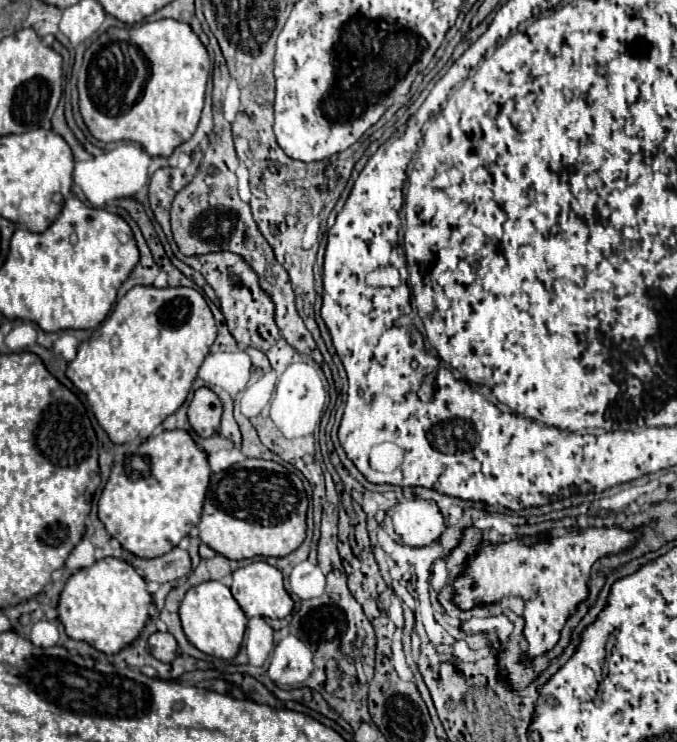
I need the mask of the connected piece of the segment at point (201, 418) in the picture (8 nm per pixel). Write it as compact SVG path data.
M199 388L193 394L193 400L189 402L189 422L195 428L195 432L203 438L213 436L221 422L221 400L217 394L209 388Z

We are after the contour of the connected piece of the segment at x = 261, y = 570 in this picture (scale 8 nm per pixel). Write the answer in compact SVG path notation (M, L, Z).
M257 560L257 562L251 562L251 564L235 570L231 592L233 592L235 600L239 602L239 606L243 608L247 618L251 618L251 616L285 618L293 610L293 604L295 604L283 586L283 574L275 566L267 564L265 560Z

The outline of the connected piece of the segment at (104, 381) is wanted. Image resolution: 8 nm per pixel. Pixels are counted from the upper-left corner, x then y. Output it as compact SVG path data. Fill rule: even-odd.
M133 286L117 300L113 312L103 320L95 334L97 338L81 342L75 360L69 362L67 378L87 396L95 418L107 436L115 444L125 444L135 438L149 438L155 426L185 402L197 370L215 342L217 326L205 298L193 288Z

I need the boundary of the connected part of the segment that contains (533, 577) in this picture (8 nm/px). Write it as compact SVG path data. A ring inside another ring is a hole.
M587 528L583 532L569 530L565 536L549 538L549 536L537 536L537 538L519 538L505 544L489 544L483 542L483 548L469 560L467 572L455 580L455 604L463 610L469 610L477 604L489 604L489 602L501 602L505 596L519 596L525 602L525 640L527 640L527 654L539 656L547 650L551 650L557 640L559 632L565 624L565 620L575 612L575 606L585 600L587 596L587 580L591 574L591 566L597 558L605 554L617 554L631 544L635 544L639 538L639 532L625 532L621 528Z

